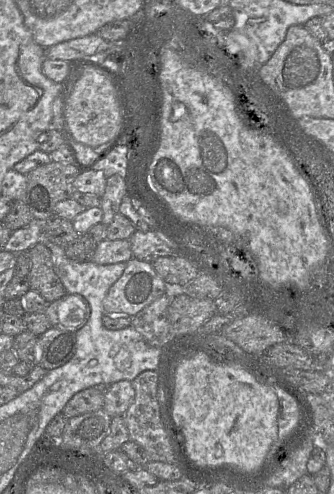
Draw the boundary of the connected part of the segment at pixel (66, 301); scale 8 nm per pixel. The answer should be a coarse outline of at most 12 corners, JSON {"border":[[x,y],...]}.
{"border":[[67,293],[49,303],[52,327],[76,333],[89,319],[90,305]]}

